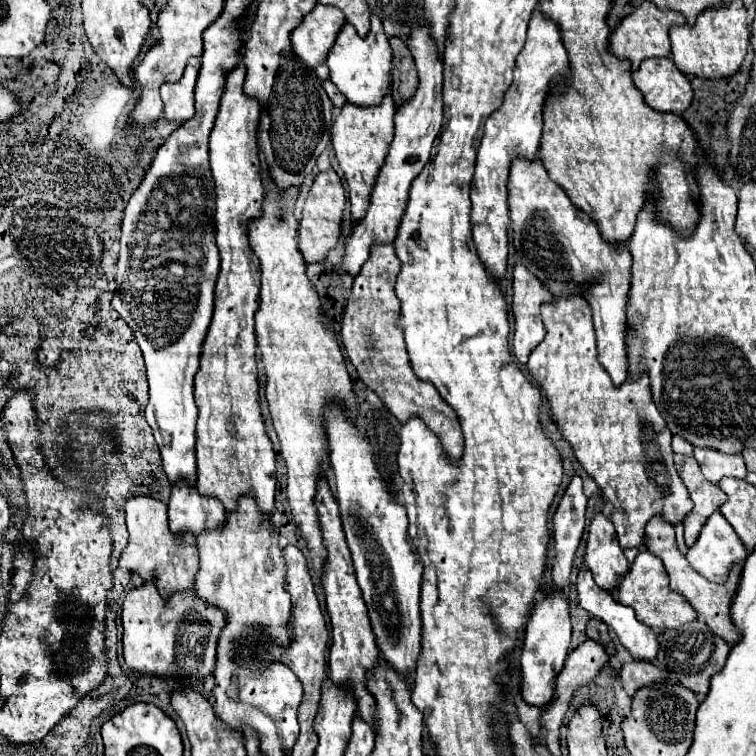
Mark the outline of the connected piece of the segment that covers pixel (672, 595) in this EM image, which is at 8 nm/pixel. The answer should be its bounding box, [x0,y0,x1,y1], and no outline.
[615,550,697,630]

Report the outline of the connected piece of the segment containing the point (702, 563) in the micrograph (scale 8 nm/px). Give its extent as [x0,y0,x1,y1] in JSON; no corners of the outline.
[687,510,747,582]

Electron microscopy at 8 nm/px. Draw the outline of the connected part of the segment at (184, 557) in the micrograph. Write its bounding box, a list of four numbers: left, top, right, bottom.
[119,496,199,600]

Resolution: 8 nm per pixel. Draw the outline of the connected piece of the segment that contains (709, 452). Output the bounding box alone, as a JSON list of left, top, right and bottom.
[693,446,747,482]

